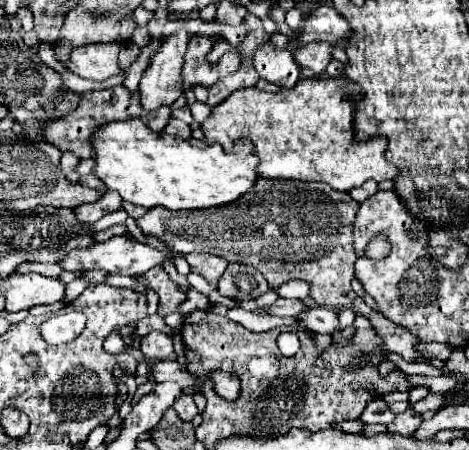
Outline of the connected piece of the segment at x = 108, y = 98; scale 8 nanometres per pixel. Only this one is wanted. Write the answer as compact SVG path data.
M113 86L109 90L101 90L101 92L85 92L83 100L79 102L79 106L69 112L67 116L55 118L55 120L47 120L41 126L43 132L43 140L57 146L61 152L69 150L73 152L77 158L93 158L93 148L91 148L91 136L97 128L115 122L115 120L129 120L129 118L139 118L145 122L145 126L149 124L149 128L153 132L161 132L167 124L171 116L171 108L159 108L157 112L145 112L141 108L141 102L137 100L137 92L131 94L127 92L125 86Z

